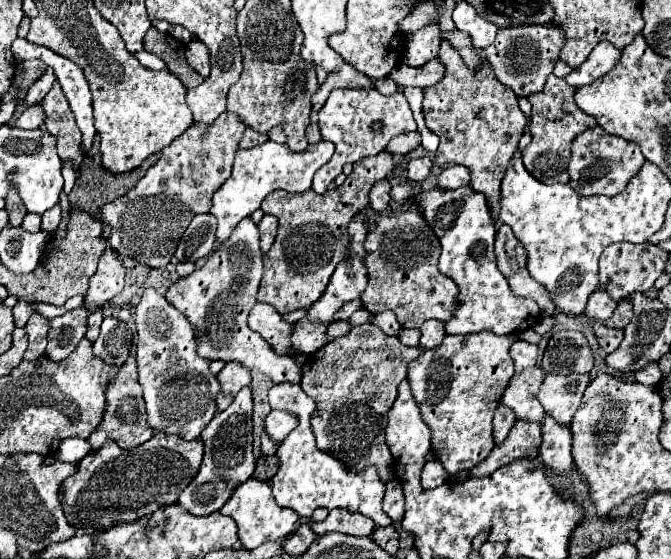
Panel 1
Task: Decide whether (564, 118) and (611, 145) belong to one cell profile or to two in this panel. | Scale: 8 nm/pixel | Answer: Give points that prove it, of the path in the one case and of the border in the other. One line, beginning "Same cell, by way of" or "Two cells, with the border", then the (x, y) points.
Two cells, with the border (569, 184), (569, 173), (567, 168), (571, 155), (572, 143), (580, 133), (583, 133), (586, 129), (589, 129), (590, 127), (595, 127), (597, 124)

